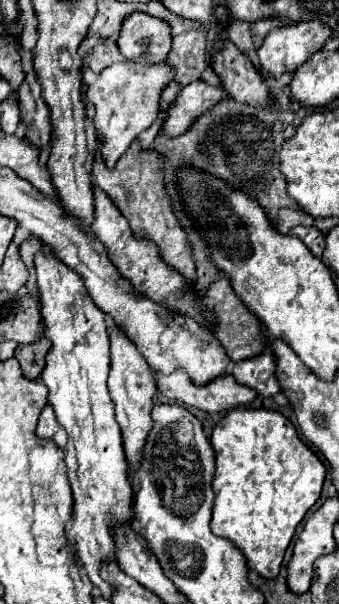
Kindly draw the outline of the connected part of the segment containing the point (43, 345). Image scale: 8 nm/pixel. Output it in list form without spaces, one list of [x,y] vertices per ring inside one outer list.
[[[40,338],[30,344],[20,344],[16,350],[16,360],[28,380],[36,380],[40,376],[40,370],[44,368],[44,354],[48,352],[48,338]]]

